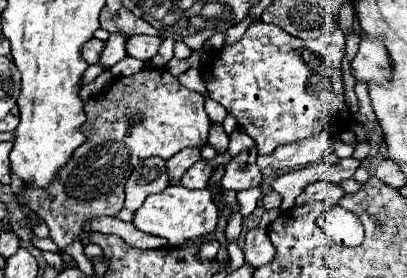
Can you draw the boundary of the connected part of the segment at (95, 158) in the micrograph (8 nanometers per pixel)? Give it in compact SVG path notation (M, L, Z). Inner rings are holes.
M144 67L130 77L114 79L112 87L106 93L100 93L98 97L92 97L90 101L84 103L84 111L88 117L82 129L84 135L88 137L86 145L76 149L74 159L60 169L58 177L46 191L38 187L32 189L24 187L26 205L46 221L50 229L50 239L60 249L66 249L84 231L84 225L94 217L118 215L118 211L124 207L124 183L128 181L132 167L138 165L140 159L154 155L170 159L172 155L186 147L204 147L208 143L210 119L208 113L204 111L204 95L182 87L178 77L170 75L166 69Z

